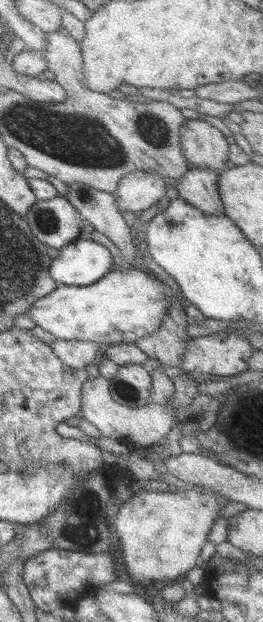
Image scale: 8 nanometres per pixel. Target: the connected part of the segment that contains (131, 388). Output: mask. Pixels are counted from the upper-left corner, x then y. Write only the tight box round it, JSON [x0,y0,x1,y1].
[109,364,152,407]

